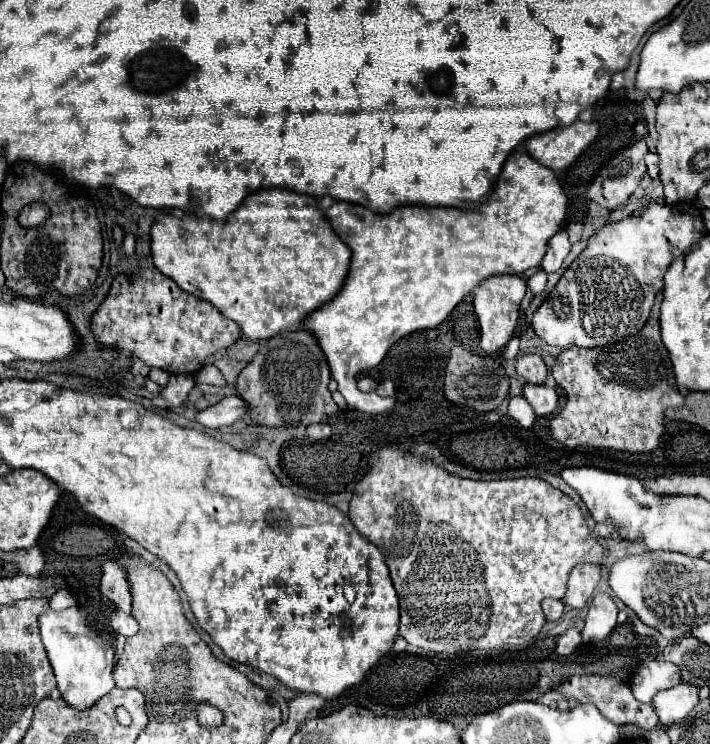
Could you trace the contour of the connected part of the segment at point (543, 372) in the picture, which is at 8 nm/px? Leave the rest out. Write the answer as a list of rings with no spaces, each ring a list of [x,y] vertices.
[[[523,355],[523,357],[517,357],[517,373],[527,383],[543,385],[547,375],[549,375],[549,369],[539,355]]]

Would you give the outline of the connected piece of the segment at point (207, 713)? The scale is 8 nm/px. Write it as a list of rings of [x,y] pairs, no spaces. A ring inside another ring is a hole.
[[[199,705],[197,717],[199,717],[199,723],[205,725],[205,727],[209,727],[209,725],[221,725],[221,721],[223,721],[221,711],[215,709],[215,707],[209,707],[209,705]]]

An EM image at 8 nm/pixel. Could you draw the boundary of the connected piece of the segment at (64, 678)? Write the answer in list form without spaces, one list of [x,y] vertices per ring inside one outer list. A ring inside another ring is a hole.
[[[73,605],[63,611],[47,611],[39,617],[39,627],[43,643],[47,645],[45,649],[51,667],[57,677],[57,687],[61,691],[61,697],[71,707],[87,709],[115,687],[111,677],[115,667],[115,651],[100,633],[87,625],[85,609]]]

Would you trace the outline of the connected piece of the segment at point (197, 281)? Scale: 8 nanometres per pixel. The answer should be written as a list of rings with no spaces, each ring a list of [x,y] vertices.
[[[259,189],[255,193],[251,193],[241,205],[239,209],[229,215],[227,219],[209,219],[209,217],[195,217],[195,215],[185,215],[185,217],[171,217],[171,215],[159,215],[151,227],[151,255],[153,255],[153,263],[155,267],[171,277],[183,291],[205,299],[209,303],[213,303],[227,319],[233,319],[239,329],[241,329],[241,337],[249,339],[249,341],[261,341],[261,339],[269,339],[277,333],[285,333],[291,329],[299,329],[301,323],[305,323],[305,319],[317,311],[321,305],[325,305],[327,301],[331,301],[339,291],[341,285],[345,283],[345,277],[349,273],[349,263],[351,263],[351,253],[349,247],[335,235],[335,231],[329,227],[329,219],[325,219],[323,209],[311,201],[311,195],[303,195],[303,193],[295,193],[289,189]]]

